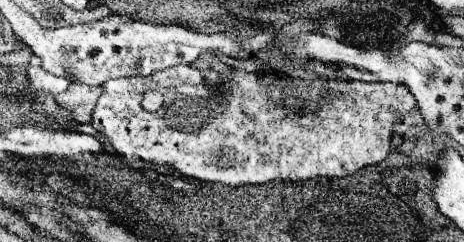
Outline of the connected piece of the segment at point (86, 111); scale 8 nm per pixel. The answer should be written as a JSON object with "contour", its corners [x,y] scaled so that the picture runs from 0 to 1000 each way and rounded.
{"contour":[[[151,343],[151,360],[125,393],[125,434],[147,450],[159,492],[185,492],[198,500],[203,434],[211,426],[216,393],[224,384],[224,360],[190,360],[172,343]]]}

